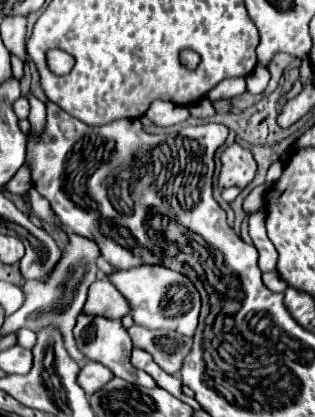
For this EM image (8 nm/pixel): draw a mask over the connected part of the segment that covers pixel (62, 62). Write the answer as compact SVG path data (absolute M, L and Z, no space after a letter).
M52 49L46 53L47 65L52 73L56 75L64 75L68 73L74 66L74 58L68 53L60 51L60 49Z

